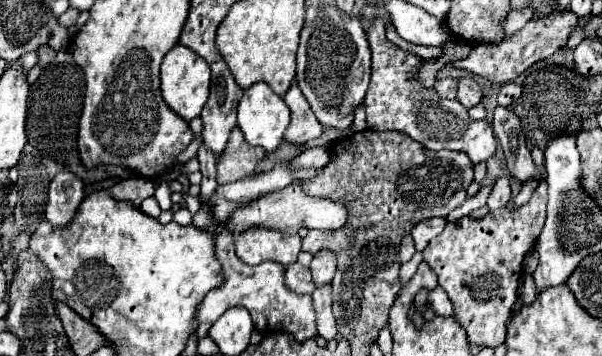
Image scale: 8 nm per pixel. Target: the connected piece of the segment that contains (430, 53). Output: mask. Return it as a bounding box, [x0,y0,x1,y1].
[386,25,444,59]

